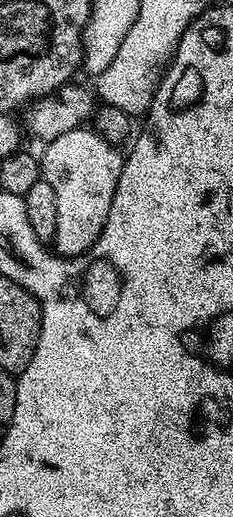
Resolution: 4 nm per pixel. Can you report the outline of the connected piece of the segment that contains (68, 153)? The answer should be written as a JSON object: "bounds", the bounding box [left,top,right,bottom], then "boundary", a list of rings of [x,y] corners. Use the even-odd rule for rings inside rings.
{"bounds":[41,129,124,257],"boundary":[[[94,129],[61,133],[61,137],[42,149],[41,175],[53,185],[57,197],[54,250],[63,257],[80,255],[95,244],[97,237],[101,237],[101,229],[105,229],[113,193],[117,193],[117,181],[121,177],[124,152]]]}

